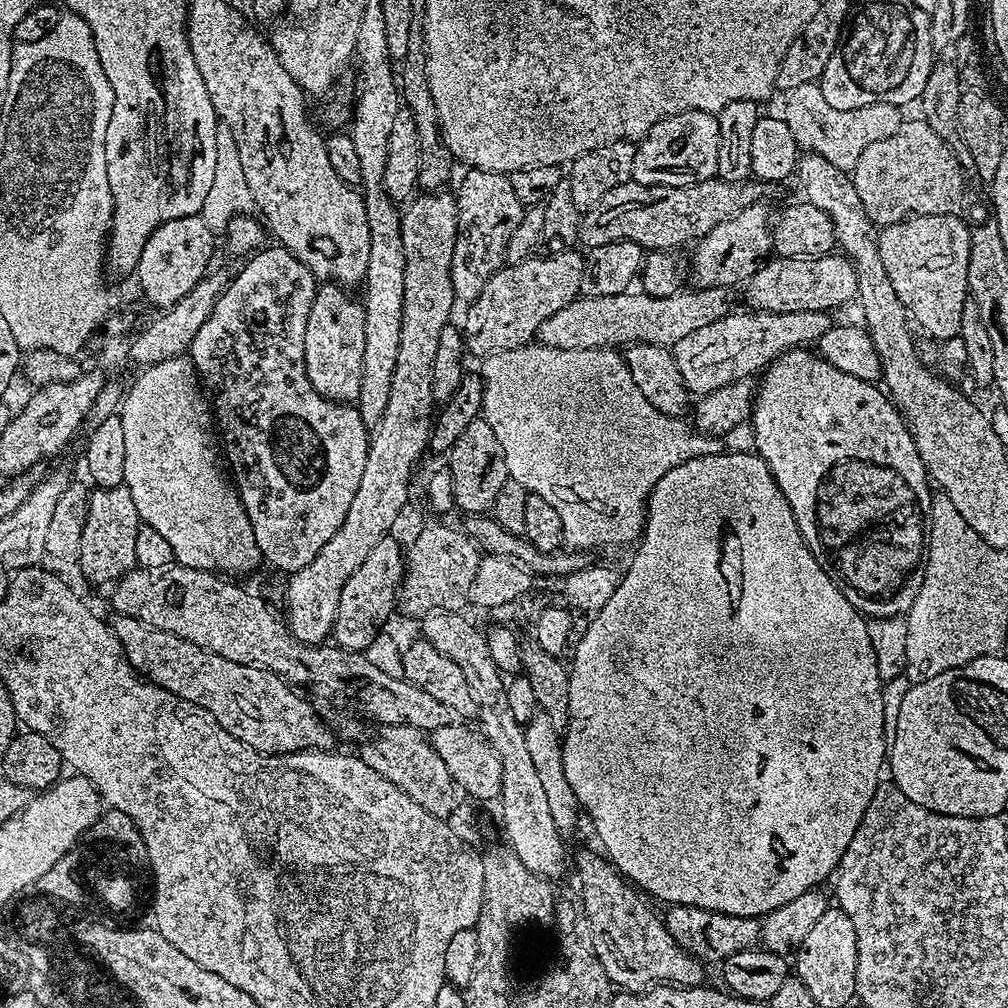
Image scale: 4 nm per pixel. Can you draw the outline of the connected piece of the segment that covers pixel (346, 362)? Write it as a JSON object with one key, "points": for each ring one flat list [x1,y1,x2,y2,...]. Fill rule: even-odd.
{"points":[[321,283,310,306,310,318,306,318,304,361,310,386,327,400,337,402,355,402,358,390,362,390,362,357,366,347,364,305,352,295,338,284]]}

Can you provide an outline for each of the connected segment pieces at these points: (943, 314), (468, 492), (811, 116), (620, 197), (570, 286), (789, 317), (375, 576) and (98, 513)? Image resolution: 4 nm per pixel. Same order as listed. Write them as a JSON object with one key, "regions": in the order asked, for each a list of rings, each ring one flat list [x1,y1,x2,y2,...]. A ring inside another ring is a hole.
{"regions":[[[956,214,950,216,909,216,907,220,887,225,880,234,882,266,886,266,886,274,890,274,890,286,894,286,894,294,898,294,898,298,904,303,904,308,907,310,909,317,915,323,917,320,934,339,938,340,937,342,945,342,959,337,960,327,962,326,962,306,970,298,968,294,968,263,970,262,970,234,968,229,969,225]],[[474,420,459,435,458,440,446,453,446,466,450,470,450,482,454,482,456,508,464,511,464,514,491,513,494,498,498,498,498,490,502,490,508,480,508,471,506,454,502,454,502,446,485,420]],[[819,83,798,86,787,93,786,99,788,101,784,104,782,118,790,126,790,134,794,134,796,145,805,153,826,158,831,165,847,173,856,167,866,146,872,142,882,142,882,138,890,138,890,134,894,134,894,130,898,130,902,123,901,109,895,104,862,106,858,110,834,110,834,106,822,98]],[[713,178,689,187,647,187,629,182,610,190,581,215,576,238,585,249,606,246,609,242,630,241,648,252,675,251,680,246,695,243,719,222,726,222,749,206,761,203,771,192,774,192,773,185,755,178,742,184]],[[556,250,553,256,537,254,520,264,508,264,498,269,482,286,482,294,467,305,462,333,469,353,477,358,523,348,537,339,542,322,550,314,558,314,562,306,581,295,584,256,576,252]],[[798,310,794,314,743,311,733,311,710,326,702,326,702,330,694,330,671,349,689,393,701,397,730,386,730,382,755,377,783,352,815,345,834,323,829,313,814,310]],[[392,534,384,536,382,542,378,542,378,546,374,546,374,550,370,550,370,555,364,559,362,566,358,566,358,570,354,570,354,574,350,574,350,578,346,578,346,586,342,586,342,598,338,598,338,614,334,618,331,634,331,639,337,647,344,648,346,651,364,652,375,636,381,633,386,625,384,623,391,618,392,608,394,612,397,607,400,579,404,576,406,552,402,544,400,548,399,542,394,537,395,535]],[[93,487,88,497,86,526,82,526,82,546,78,561,81,574,92,584,111,585,135,569,137,562,134,546,141,523,138,506,134,506,134,498,130,498,128,488]]]}

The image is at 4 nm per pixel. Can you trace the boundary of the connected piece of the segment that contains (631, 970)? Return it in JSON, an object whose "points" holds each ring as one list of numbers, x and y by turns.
{"points":[[580,852,576,856,576,876,580,879,578,897,590,926,590,934,593,935,594,954,598,956,610,984,626,992,642,992,653,986,695,988,703,985,705,965,684,953,674,938,670,938,663,919,652,913,653,905,616,871,611,860,596,852]]}

